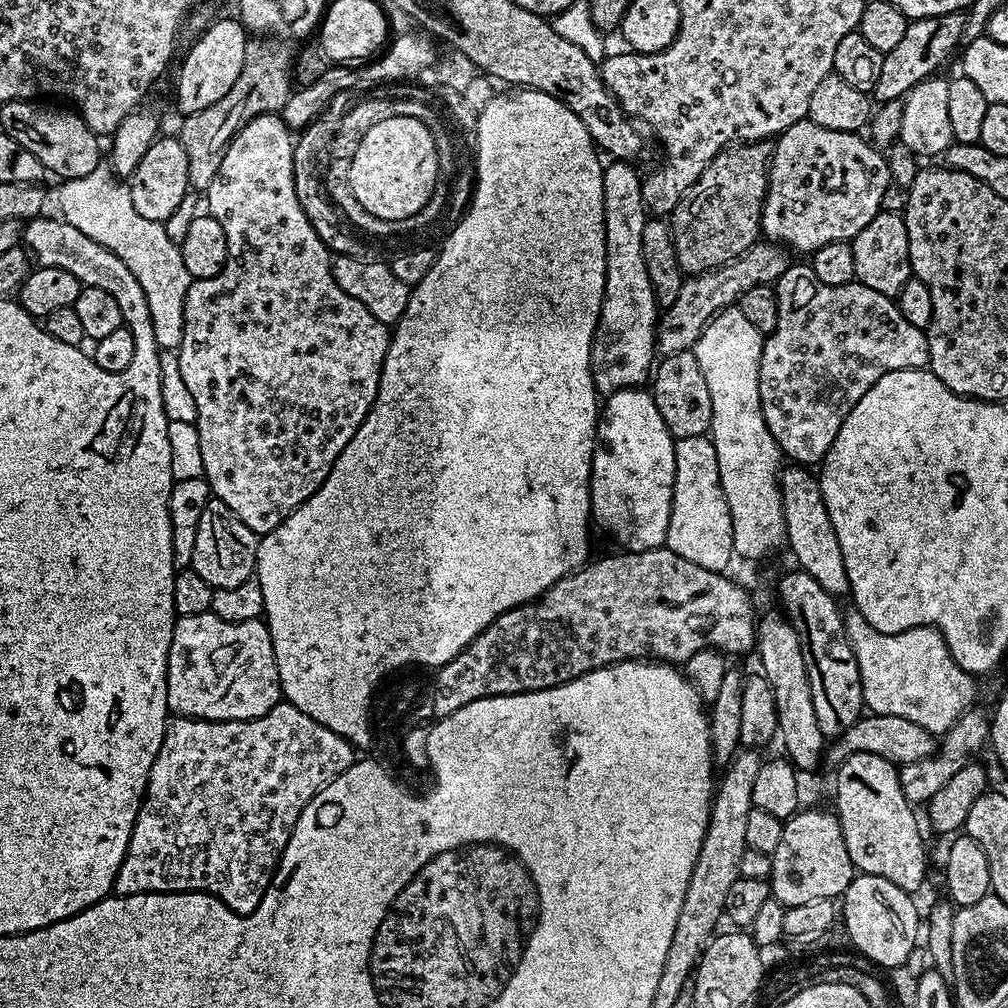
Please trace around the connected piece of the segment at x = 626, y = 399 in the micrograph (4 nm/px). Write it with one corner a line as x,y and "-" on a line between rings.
639,387
619,388
603,401
596,426
596,448
592,451
591,519
596,520
620,543
621,549
641,552
661,547
668,534
672,487
676,477
676,440
668,433
651,391

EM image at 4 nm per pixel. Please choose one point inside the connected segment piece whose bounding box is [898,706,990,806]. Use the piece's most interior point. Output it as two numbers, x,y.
920,780

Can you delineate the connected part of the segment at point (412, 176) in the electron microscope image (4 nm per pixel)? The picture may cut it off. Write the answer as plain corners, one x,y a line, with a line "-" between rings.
409,116
386,118
386,122
370,126
350,160
350,187
358,202
374,217
386,220
402,220
423,211
435,190
438,174
439,158
430,130
418,118

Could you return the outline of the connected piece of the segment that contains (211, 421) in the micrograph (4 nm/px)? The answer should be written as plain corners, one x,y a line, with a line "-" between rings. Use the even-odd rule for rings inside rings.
280,114
254,117
230,142
226,158
222,158
222,166
218,166
218,174
214,174
214,182
210,182
206,189
207,211
220,223
226,234
228,260
224,263
224,269
214,274
214,278
192,280
189,283
188,293
184,295
184,329
178,333
180,349
174,356
174,362
182,374
182,382
186,382
186,387
194,398
203,477
208,482
211,495
215,499
217,496
231,515
239,518
250,531
257,534
272,532
296,508
305,504
324,483
332,463
336,461
338,454
342,454
350,438
354,438
358,426
362,426
366,414
376,401
380,389
380,371
384,369
390,339
389,325
378,322
378,318
374,318
374,314
370,314
370,310
362,306
358,298
350,298
350,294
346,294
332,277
333,257
318,238
314,226
308,221
298,202
292,161
293,147
293,133

